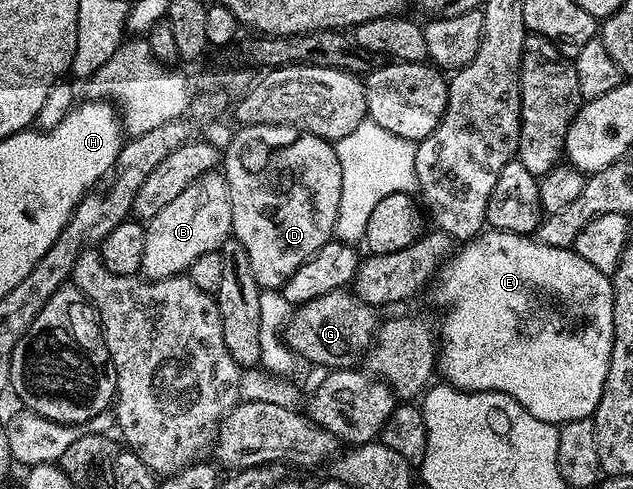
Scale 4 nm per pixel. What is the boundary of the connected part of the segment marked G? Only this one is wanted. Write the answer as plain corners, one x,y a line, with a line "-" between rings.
338,289
298,306
282,330
282,339
296,358
304,357
311,365
324,365
329,371
350,369
366,358
375,340
375,330
381,324
375,313
376,306
367,305
354,292

